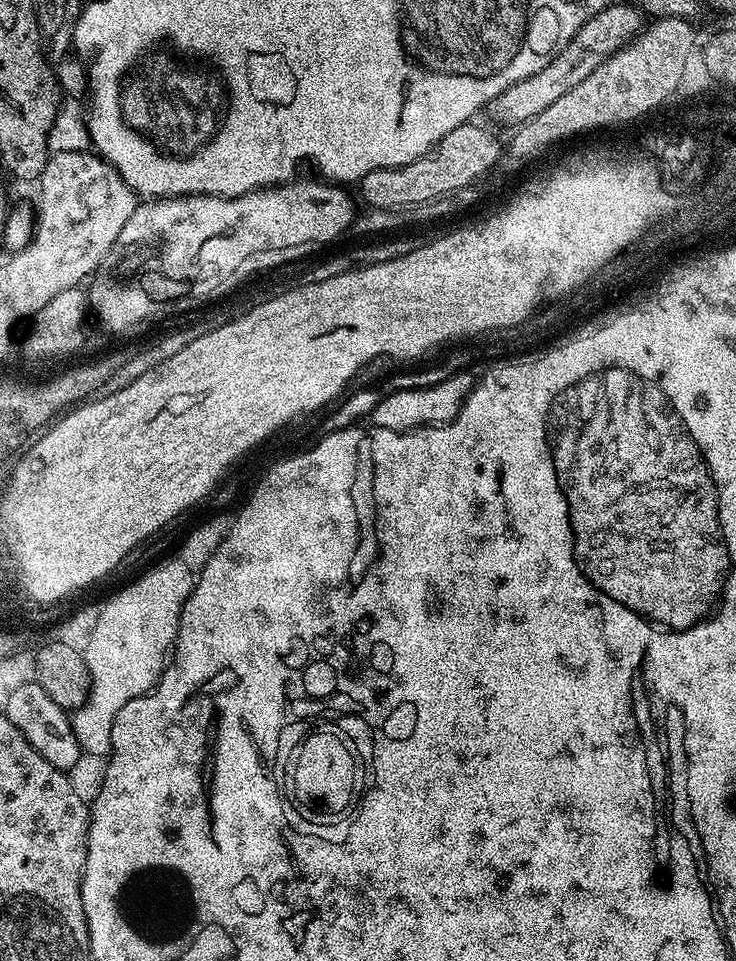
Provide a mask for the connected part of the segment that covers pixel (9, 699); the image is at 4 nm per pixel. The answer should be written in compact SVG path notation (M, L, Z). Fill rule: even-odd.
M35 680L24 683L7 695L3 701L3 715L14 723L14 726L38 751L48 765L63 772L70 771L80 756L80 743L72 732L72 723L67 711L60 706L42 689Z

